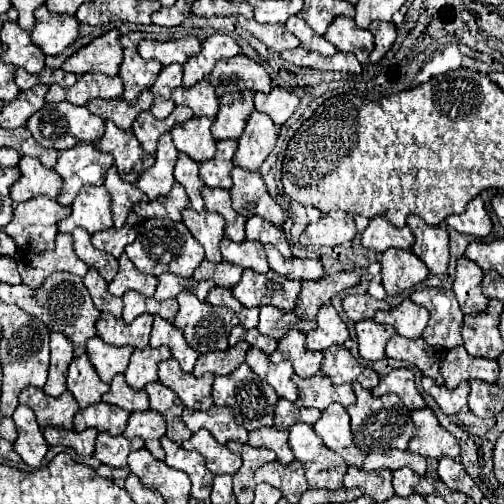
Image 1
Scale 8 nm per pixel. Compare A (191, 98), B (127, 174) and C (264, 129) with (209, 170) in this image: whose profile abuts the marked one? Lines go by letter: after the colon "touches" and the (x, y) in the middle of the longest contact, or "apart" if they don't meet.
A: apart
B: apart
C: touches (234, 152)

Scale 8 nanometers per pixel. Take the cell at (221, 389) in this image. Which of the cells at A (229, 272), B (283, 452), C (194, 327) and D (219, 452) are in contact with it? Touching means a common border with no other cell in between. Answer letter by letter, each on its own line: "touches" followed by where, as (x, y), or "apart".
A: apart
B: touches (260, 427)
C: apart
D: apart

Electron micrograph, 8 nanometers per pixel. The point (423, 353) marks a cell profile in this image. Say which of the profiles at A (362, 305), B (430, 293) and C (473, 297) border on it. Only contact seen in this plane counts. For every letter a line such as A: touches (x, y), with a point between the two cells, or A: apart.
A: apart
B: touches (431, 345)
C: apart

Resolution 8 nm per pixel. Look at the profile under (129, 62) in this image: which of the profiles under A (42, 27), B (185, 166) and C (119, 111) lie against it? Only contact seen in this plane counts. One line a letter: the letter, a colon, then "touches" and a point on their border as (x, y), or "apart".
A: apart
B: apart
C: touches (135, 97)

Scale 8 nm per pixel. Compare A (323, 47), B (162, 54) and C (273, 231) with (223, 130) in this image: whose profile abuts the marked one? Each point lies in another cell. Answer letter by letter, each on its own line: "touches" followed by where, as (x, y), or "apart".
A: apart
B: apart
C: apart

